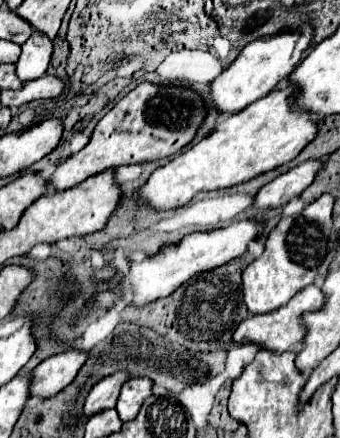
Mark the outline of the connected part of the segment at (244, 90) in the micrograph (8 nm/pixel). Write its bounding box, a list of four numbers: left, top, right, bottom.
[209,26,311,114]

